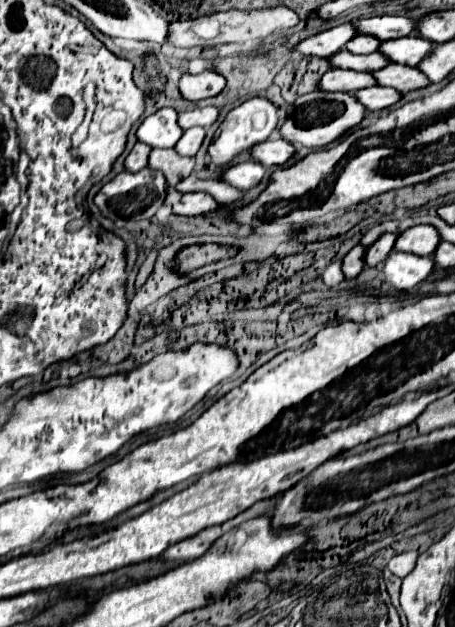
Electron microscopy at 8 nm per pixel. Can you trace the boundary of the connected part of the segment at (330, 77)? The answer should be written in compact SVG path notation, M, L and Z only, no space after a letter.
M331 69L319 79L321 91L357 91L371 85L375 85L375 79L369 73L343 69Z

